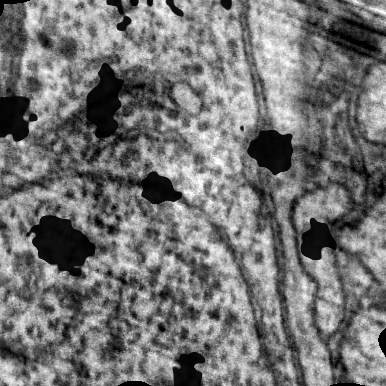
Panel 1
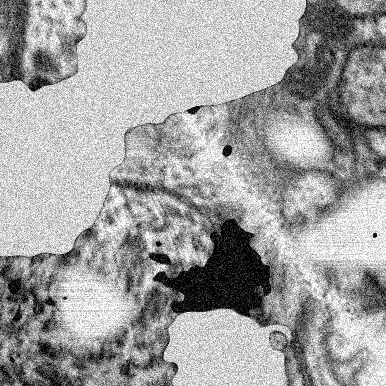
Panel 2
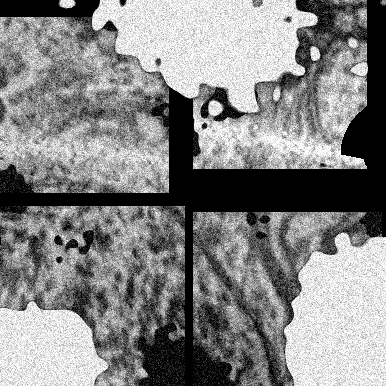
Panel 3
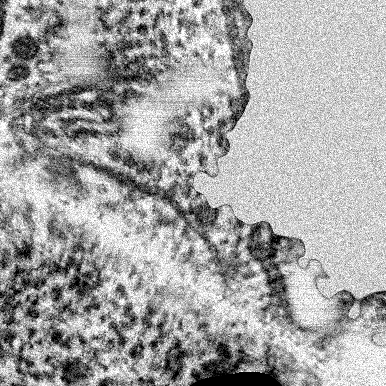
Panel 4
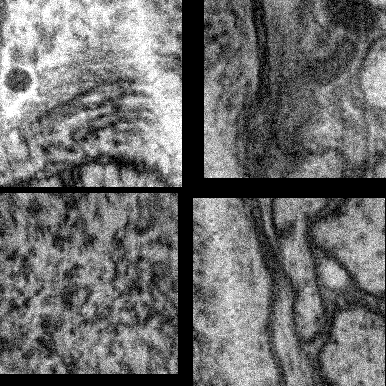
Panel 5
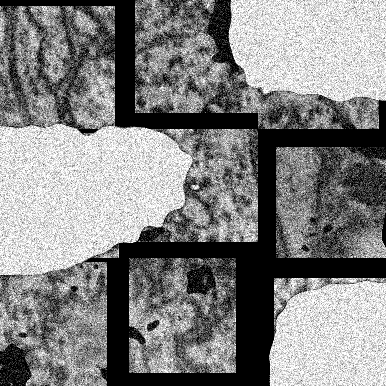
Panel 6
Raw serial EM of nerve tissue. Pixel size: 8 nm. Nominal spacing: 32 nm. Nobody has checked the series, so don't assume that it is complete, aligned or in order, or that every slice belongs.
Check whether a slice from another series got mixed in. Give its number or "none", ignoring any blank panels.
none

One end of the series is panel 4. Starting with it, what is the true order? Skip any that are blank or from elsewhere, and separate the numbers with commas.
4, 2, 5, 3, 6, 1

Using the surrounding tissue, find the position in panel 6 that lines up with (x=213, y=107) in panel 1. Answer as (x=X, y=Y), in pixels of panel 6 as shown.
(x=222, y=220)

